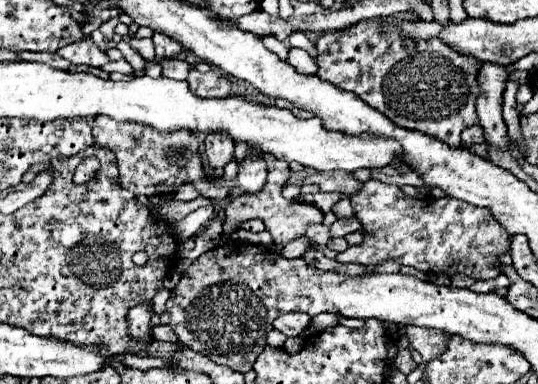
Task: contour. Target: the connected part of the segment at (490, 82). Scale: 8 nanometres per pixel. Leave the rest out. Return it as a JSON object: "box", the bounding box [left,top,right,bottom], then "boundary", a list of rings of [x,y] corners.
{"box":[476,64,508,148],"boundary":[[[482,64],[478,70],[480,96],[476,100],[476,112],[486,134],[486,142],[496,148],[508,148],[506,124],[502,120],[502,94],[506,90],[508,70],[502,66]]]}

